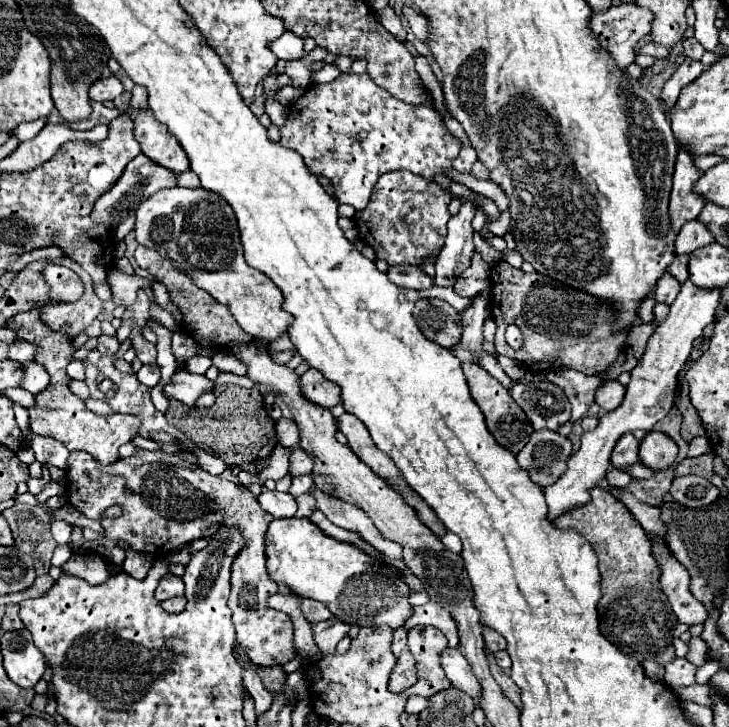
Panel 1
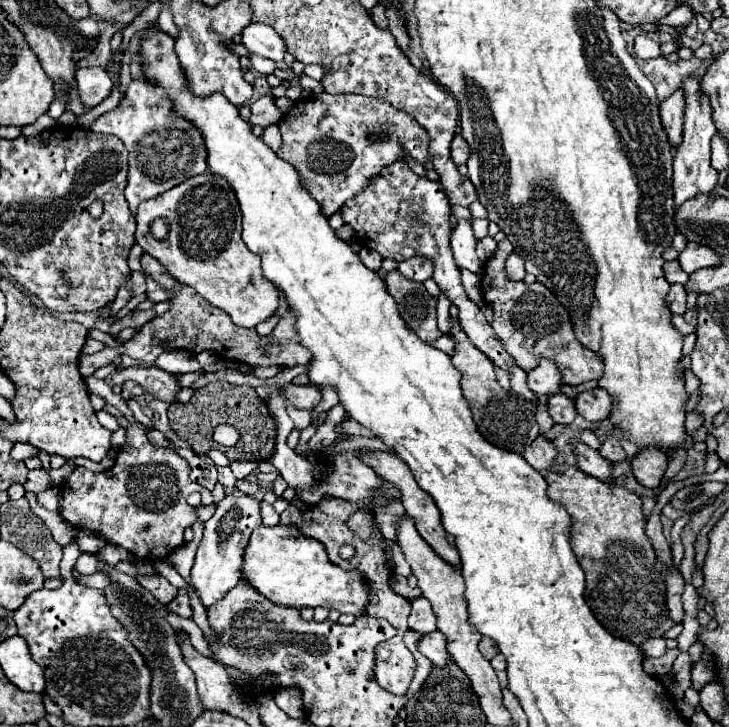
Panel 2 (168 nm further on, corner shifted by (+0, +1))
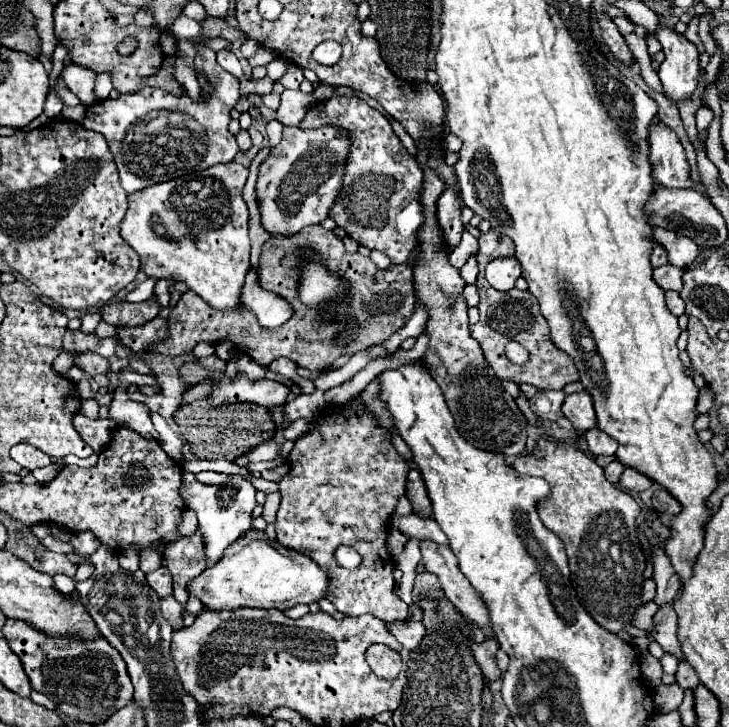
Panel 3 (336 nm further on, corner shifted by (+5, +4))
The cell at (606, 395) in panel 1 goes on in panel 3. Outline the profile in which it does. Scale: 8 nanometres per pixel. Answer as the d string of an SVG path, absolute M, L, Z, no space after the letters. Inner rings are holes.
M586 391L568 395L564 399L562 411L564 411L564 417L572 423L572 427L578 429L580 433L596 427L596 413L592 407L592 397Z

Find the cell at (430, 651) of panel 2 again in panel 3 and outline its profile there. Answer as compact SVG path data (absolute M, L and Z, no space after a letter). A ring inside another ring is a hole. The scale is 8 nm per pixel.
M406 619L402 623L388 623L388 631L398 639L398 643L406 649L416 649L424 637L424 625L420 621Z

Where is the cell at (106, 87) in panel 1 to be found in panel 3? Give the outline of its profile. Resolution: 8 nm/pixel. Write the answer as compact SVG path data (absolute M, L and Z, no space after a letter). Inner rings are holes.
M70 63L70 65L66 65L62 69L62 79L64 79L64 85L74 95L78 95L84 105L92 105L96 101L96 97L94 97L94 79L96 79L96 73L94 71Z

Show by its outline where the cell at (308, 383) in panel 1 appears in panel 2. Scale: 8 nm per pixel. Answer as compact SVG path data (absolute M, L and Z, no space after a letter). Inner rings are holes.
M289 384L289 386L285 386L285 396L295 408L301 408L301 410L317 408L321 398L323 398L321 388L313 386L313 384L305 384L305 386Z

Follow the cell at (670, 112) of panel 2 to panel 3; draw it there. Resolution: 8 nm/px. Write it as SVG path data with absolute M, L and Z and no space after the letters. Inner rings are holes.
M664 123L650 125L650 161L654 165L654 181L668 189L690 189L690 165L678 135Z

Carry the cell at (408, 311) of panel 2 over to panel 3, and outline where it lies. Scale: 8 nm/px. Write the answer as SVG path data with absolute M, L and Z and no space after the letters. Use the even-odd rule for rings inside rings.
M310 225L310 227L306 227L306 229L302 229L300 233L296 233L296 235L292 237L292 239L272 239L272 241L268 241L268 243L266 243L266 245L262 247L262 255L260 255L260 269L258 269L258 281L260 281L260 287L262 287L262 289L266 289L266 291L272 291L272 293L276 293L276 295L280 295L280 297L284 297L284 299L288 299L288 301L290 301L290 305L292 305L292 309L294 309L294 315L290 317L290 321L286 321L286 323L284 323L284 325L280 325L280 327L274 327L274 329L266 329L266 327L260 327L260 325L258 325L258 319L256 319L256 315L254 315L252 311L248 311L248 309L242 309L242 307L240 307L240 311L218 311L218 309L214 309L214 307L210 307L208 303L204 303L204 301L202 301L202 299L200 299L200 297L198 297L198 295L196 295L194 291L186 291L186 293L184 293L184 295L180 297L180 301L176 303L176 307L172 309L172 313L170 313L170 317L168 317L168 323L170 323L170 335L168 335L168 339L164 339L164 341L160 341L160 343L156 343L156 345L154 345L154 347L152 347L150 351L152 351L152 353L160 353L160 355L186 355L186 353L190 353L190 351L192 351L192 349L194 349L194 347L196 347L196 345L198 345L200 341L210 341L210 343L214 343L214 345L216 345L216 343L218 343L220 339L230 339L230 341L232 341L232 343L234 343L234 345L236 345L236 347L238 347L240 351L244 351L244 349L266 349L266 351L252 351L252 359L256 359L256 361L258 361L260 365L264 365L264 367L268 367L268 365L270 365L270 361L274 361L274 359L280 359L280 357L286 357L286 359L290 359L290 361L294 361L294 363L296 363L298 367L304 367L304 369L310 369L310 371L324 371L326 367L330 367L330 365L332 365L332 361L334 361L334 359L338 359L338 357L342 355L342 351L344 351L344 353L350 353L350 355L352 355L352 353L358 353L358 351L362 351L362 349L366 349L366 347L370 347L370 345L376 345L376 343L382 343L382 341L384 341L386 337L390 337L390 335L392 335L394 331L398 331L398 329L400 329L400 327L402 327L402 325L404 325L404 323L406 323L406 321L410 319L410 315L414 313L414 307L416 307L416 296L414 293L412 267L410 267L408 263L402 263L402 265L390 265L388 269L378 269L378 267L374 267L374 263L372 263L372 261L370 261L368 257L362 257L360 253L346 253L346 249L344 249L344 243L342 243L342 239L338 239L338 237L336 237L336 235L332 233L332 231L326 231L326 229L324 229L324 227L320 227L320 225ZM296 245L298 245L298 247L304 247L304 245L306 245L306 251L314 251L314 255L322 255L322 259L326 259L326 265L330 267L330 271L334 271L336 275L342 275L344 279L348 279L348 283L350 283L350 293L348 293L348 295L342 295L342 299L338 299L338 303L326 303L326 307L312 307L312 309L310 309L310 307L304 307L304 303L302 303L302 301L298 299L298 279L294 279L294 271L290 271L290 267L282 267L282 255L286 255L286 251L290 251L290 247L296 247ZM346 327L358 327L358 339L354 339L354 343L350 343L350 347L344 347L342 351L338 351L338 347L334 347L334 339L338 339L338 335L342 335L342 331L346 331Z

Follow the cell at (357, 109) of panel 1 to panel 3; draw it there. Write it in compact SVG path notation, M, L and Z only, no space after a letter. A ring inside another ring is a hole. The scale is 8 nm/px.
M284 127L282 141L270 149L270 155L262 161L258 169L258 181L256 181L256 201L262 215L262 227L270 235L280 237L292 237L302 227L320 223L328 217L328 211L338 197L338 191L342 189L342 175L344 165L350 149L348 133L338 127L322 127L322 129L298 129L298 127Z

